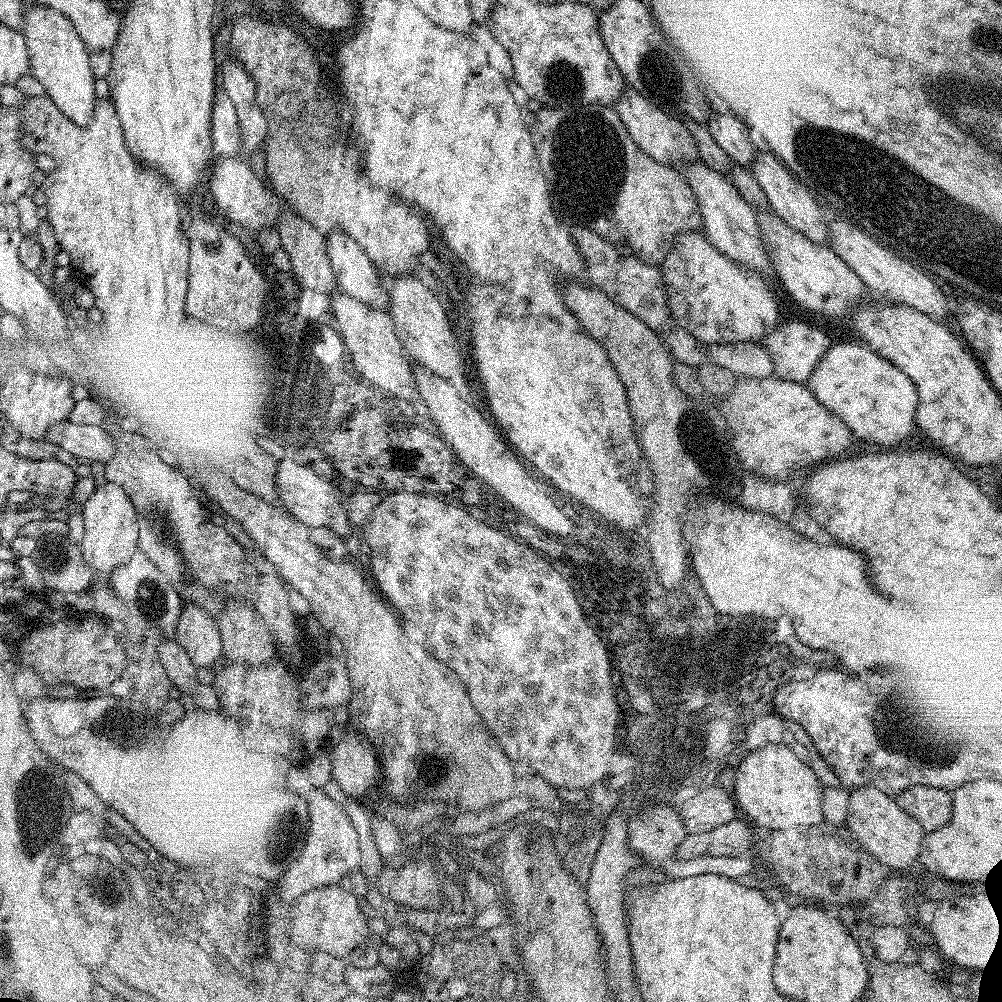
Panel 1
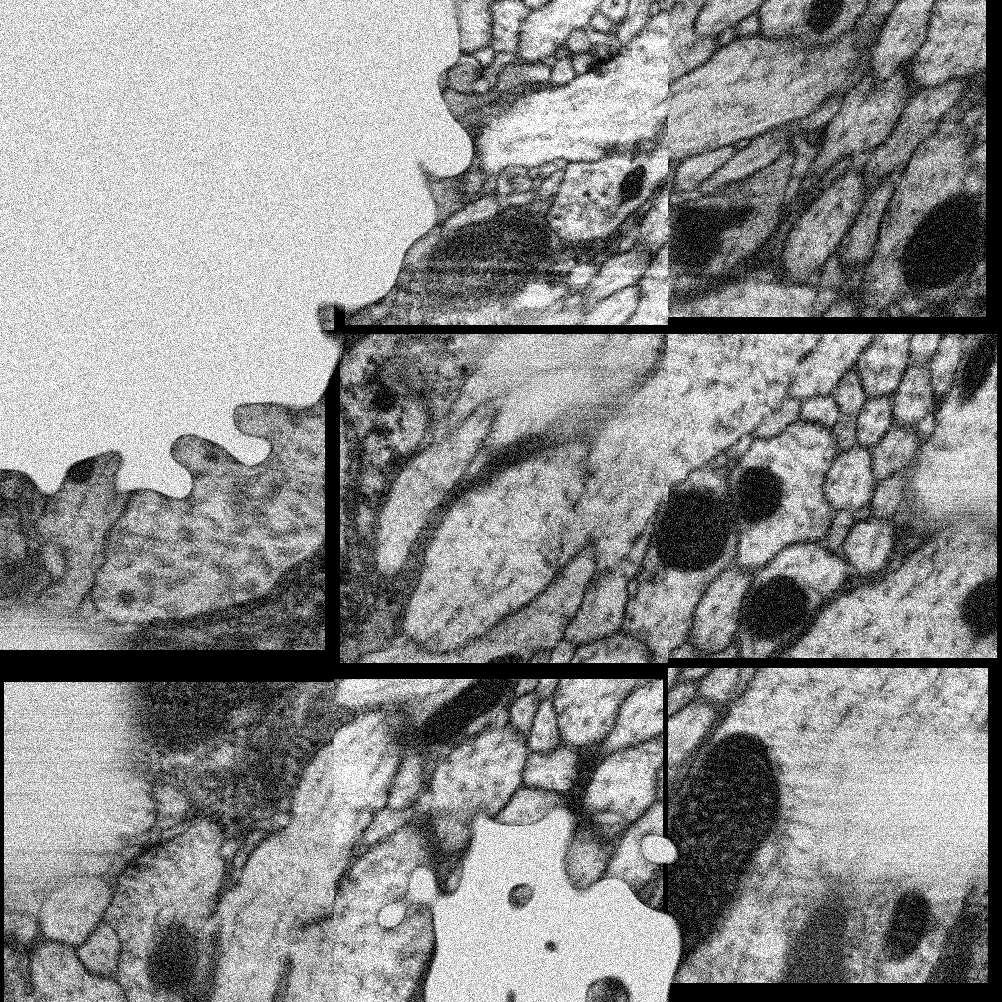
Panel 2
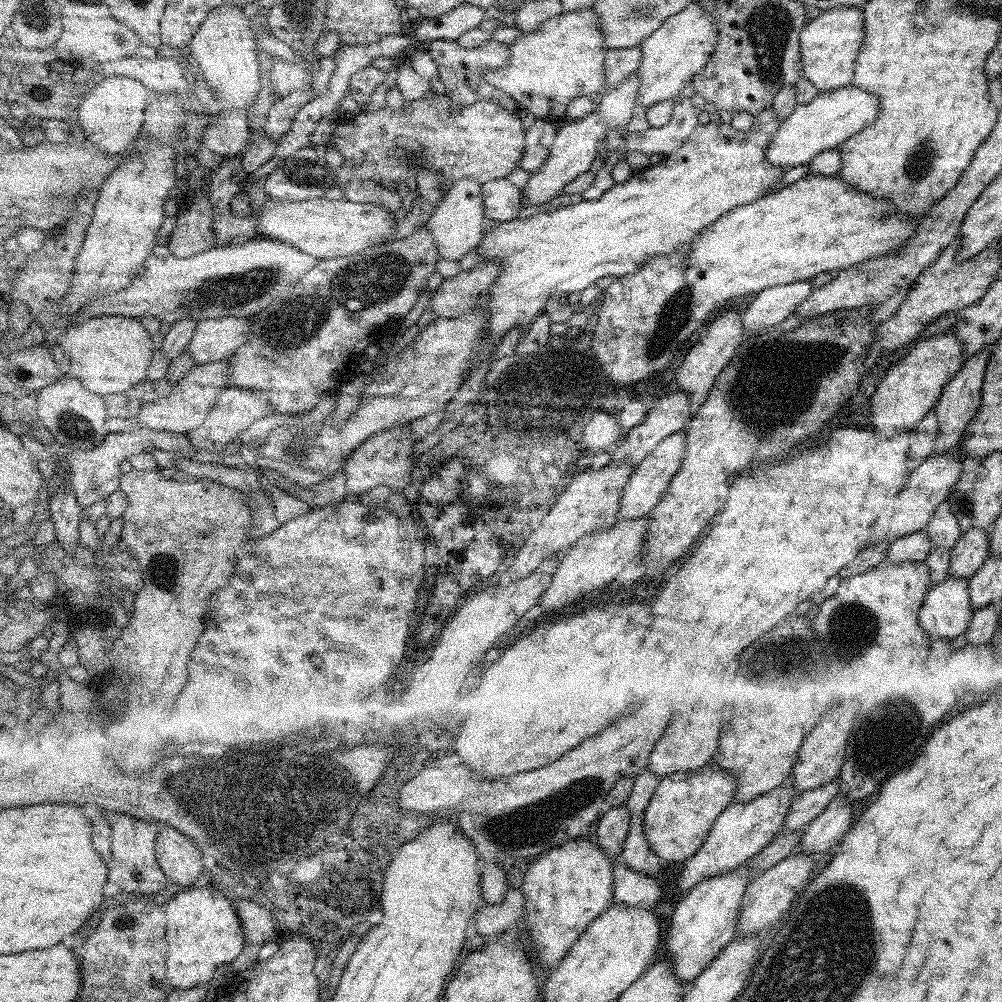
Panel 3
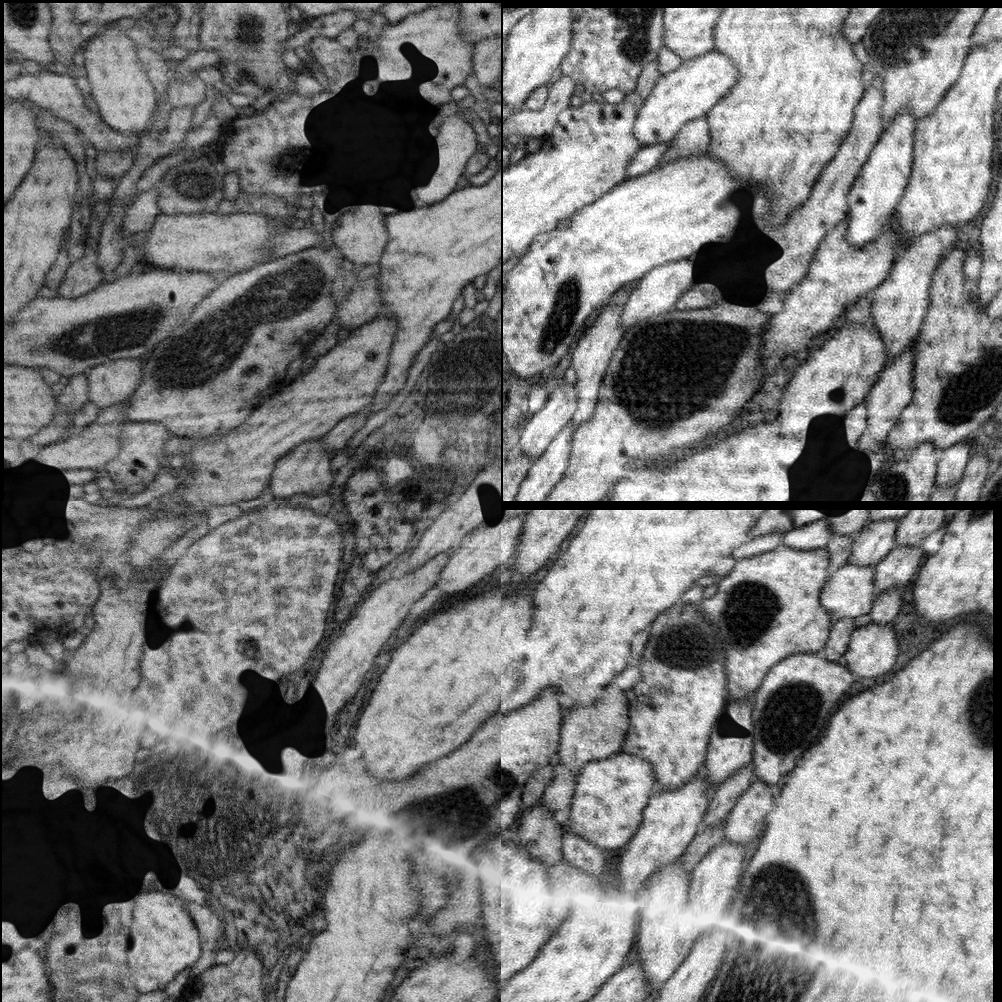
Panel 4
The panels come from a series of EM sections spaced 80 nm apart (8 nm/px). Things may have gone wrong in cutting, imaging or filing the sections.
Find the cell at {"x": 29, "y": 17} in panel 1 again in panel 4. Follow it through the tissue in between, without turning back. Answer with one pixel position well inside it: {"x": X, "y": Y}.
{"x": 690, "y": 93}

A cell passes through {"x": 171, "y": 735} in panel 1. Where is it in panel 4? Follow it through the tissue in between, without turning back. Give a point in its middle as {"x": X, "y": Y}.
{"x": 13, "y": 403}

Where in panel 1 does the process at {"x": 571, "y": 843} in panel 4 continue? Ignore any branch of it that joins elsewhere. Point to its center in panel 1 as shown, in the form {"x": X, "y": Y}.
{"x": 748, "y": 357}

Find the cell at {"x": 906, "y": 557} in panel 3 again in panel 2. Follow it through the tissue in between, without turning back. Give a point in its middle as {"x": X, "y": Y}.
{"x": 824, "y": 411}

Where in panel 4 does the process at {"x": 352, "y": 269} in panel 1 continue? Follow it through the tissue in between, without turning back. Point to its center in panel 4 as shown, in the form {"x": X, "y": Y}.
{"x": 548, "y": 471}

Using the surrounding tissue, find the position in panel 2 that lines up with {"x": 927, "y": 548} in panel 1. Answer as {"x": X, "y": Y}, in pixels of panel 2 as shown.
{"x": 338, "y": 964}

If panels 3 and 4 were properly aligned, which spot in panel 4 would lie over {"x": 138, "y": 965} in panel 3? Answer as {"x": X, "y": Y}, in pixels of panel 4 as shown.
{"x": 108, "y": 964}

